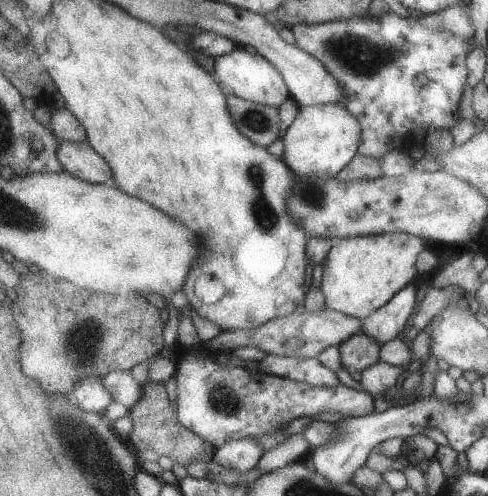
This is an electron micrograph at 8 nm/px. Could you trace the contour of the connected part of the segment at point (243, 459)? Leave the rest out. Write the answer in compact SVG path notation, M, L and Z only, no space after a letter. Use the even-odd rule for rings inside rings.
M248 436L243 439L230 439L224 446L215 449L213 461L224 468L234 468L246 472L256 468L264 450L261 445Z

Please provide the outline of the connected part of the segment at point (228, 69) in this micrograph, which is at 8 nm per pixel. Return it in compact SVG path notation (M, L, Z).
M237 46L232 52L216 57L213 72L216 79L228 87L232 95L253 103L278 108L291 96L286 81L277 68L260 53L250 53L242 46Z

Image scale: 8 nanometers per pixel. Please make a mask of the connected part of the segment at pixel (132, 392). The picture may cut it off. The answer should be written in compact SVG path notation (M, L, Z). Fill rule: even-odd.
M112 371L103 376L101 381L112 395L113 400L121 402L129 409L142 398L143 386L138 384L130 371Z

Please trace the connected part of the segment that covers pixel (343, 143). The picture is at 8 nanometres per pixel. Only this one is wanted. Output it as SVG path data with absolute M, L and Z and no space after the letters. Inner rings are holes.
M340 103L300 107L298 116L284 131L285 153L282 158L298 178L312 175L336 177L357 155L360 131L356 117Z

